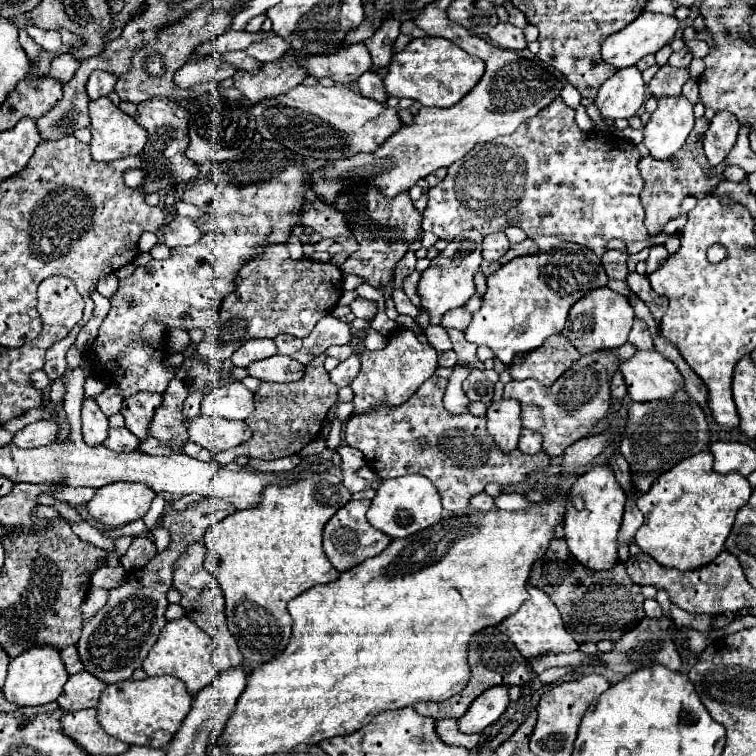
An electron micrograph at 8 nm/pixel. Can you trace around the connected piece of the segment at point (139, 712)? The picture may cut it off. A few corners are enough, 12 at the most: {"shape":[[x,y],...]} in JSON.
{"shape":[[173,676],[109,684],[97,712],[127,744],[167,746],[193,696]]}

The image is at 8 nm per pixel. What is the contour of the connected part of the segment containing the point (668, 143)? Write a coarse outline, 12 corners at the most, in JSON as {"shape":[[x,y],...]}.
{"shape":[[663,96],[643,128],[643,144],[669,160],[695,116],[685,96]]}

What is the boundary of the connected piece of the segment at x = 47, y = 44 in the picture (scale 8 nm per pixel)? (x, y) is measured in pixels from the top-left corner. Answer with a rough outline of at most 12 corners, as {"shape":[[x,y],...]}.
{"shape":[[27,26],[25,32],[43,50],[57,52],[61,36],[51,30],[39,30],[37,26]]}

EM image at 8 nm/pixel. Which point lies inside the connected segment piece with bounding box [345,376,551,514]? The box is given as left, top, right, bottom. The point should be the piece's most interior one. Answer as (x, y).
(455, 451)

